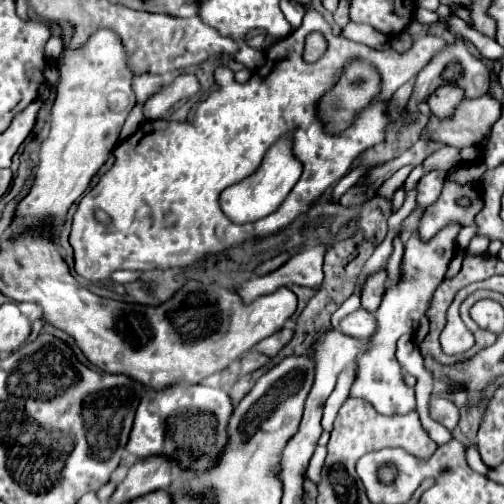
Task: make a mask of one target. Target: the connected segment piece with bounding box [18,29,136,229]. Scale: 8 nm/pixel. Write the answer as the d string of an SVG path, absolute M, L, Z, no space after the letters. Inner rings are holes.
M108 29L96 31L82 51L66 53L60 67L50 133L40 145L36 179L28 195L18 203L18 229L40 223L60 227L64 223L68 207L88 189L92 175L116 147L128 113L136 107L130 81L132 71L126 65L126 51Z

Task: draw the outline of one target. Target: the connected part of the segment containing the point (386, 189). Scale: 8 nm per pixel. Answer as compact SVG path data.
M406 165L406 167L402 167L402 169L398 169L390 179L386 179L386 181L376 189L376 195L378 195L378 197L384 197L384 199L392 199L394 193L402 187L402 183L404 183L404 179L408 177L410 171L412 171L412 165Z

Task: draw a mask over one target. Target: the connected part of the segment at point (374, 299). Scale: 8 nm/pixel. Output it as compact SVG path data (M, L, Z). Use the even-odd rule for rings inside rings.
M378 271L370 275L362 287L360 303L366 311L376 311L380 307L380 301L386 291L386 271Z

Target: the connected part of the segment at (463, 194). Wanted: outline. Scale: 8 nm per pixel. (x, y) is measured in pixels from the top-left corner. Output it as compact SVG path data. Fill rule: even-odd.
M452 179L444 181L442 193L436 203L426 207L420 223L418 235L426 243L434 235L438 235L448 225L472 225L474 217L484 209L484 201L480 197L478 187L474 185L458 185ZM460 199L468 199L468 205L460 205Z

